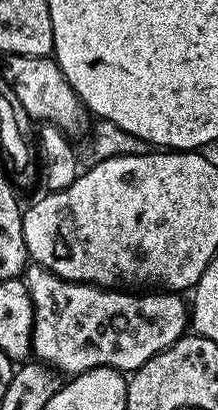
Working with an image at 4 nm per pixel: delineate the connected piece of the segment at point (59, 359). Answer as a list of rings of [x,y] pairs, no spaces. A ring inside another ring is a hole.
[[[39,265],[27,268],[26,282],[34,305],[32,355],[68,377],[95,367],[137,371],[150,357],[177,343],[190,327],[190,307],[180,293],[127,295],[124,289],[72,283]]]

